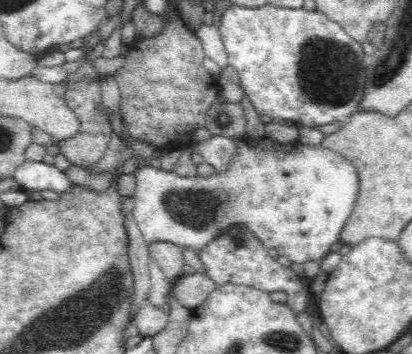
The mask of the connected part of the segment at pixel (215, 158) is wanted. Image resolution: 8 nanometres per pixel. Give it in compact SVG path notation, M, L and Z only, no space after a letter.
M213 135L211 139L202 143L188 143L187 148L191 150L191 155L195 152L200 153L204 162L214 167L214 171L223 171L237 151L235 142L233 138Z

